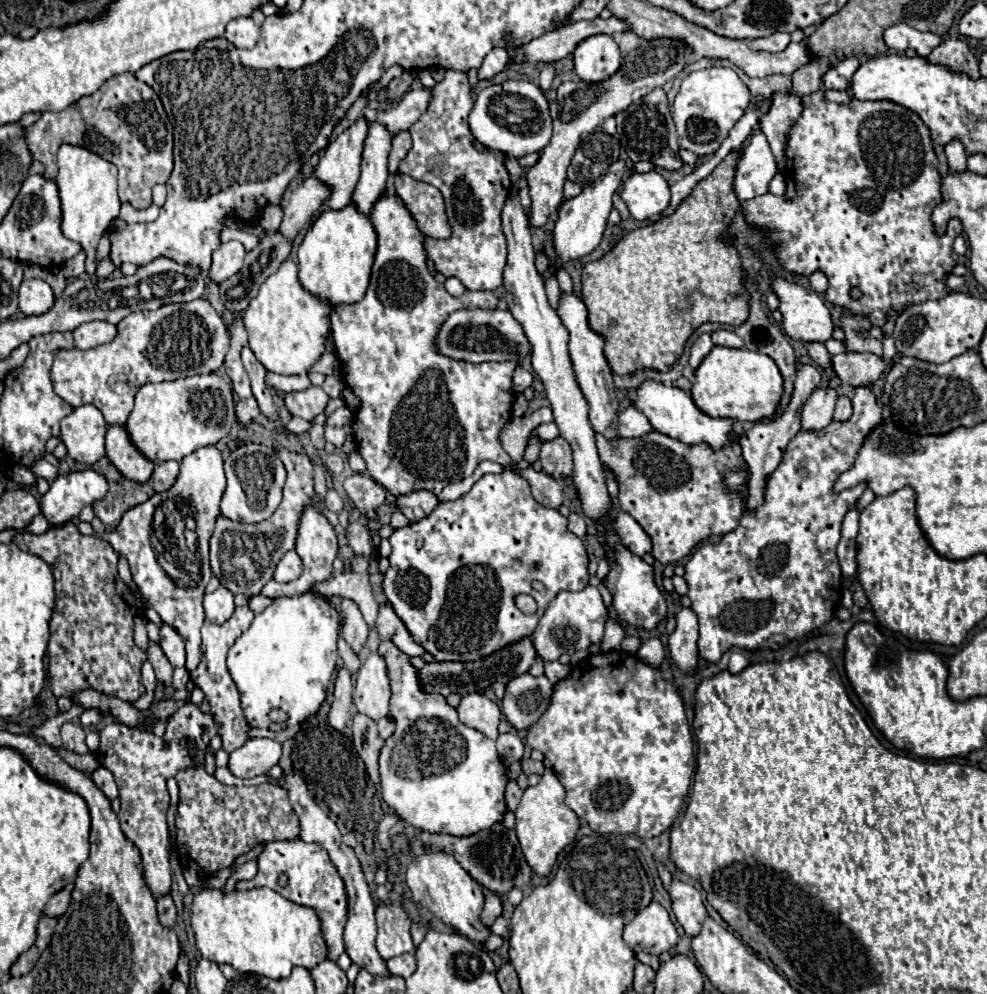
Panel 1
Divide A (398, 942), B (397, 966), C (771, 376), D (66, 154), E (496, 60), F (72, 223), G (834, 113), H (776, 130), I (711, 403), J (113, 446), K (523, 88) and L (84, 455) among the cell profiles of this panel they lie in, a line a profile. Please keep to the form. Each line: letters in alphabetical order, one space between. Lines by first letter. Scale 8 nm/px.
A
B
C I
D F
E
G
H
J
K
L

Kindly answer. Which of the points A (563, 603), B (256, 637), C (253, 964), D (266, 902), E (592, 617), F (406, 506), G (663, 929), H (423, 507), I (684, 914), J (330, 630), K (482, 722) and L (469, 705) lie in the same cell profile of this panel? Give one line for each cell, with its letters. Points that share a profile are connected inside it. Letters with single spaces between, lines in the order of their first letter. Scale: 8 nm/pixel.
A E
B J
C D
F H
G
I
K L

